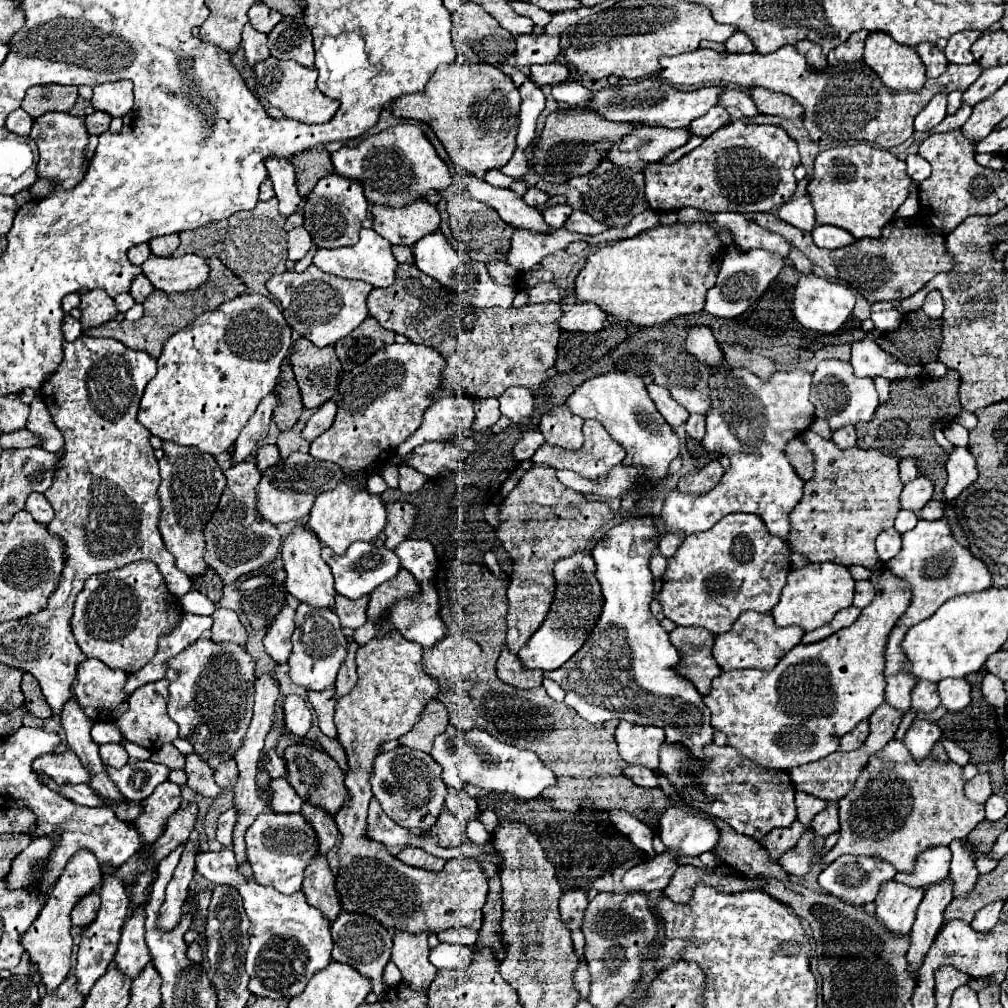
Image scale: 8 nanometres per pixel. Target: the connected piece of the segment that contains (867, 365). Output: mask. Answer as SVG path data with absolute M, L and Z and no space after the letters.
M868 332L862 340L852 344L852 358L850 364L854 366L856 376L884 376L888 380L896 380L896 378L916 378L920 376L922 368L920 366L908 366L898 362L894 356L890 356L888 352L884 352L876 338L880 332Z

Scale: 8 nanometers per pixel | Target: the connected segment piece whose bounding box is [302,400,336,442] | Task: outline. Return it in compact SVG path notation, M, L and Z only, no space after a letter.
M326 400L326 402L318 408L318 412L314 412L314 414L310 416L310 420L306 422L306 426L304 426L304 430L302 430L302 436L304 436L308 442L316 440L322 432L326 432L326 430L332 426L334 416L336 416L336 402L334 402L334 400Z

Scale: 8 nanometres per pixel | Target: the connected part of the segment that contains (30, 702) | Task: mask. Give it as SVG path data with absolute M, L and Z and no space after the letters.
M24 674L22 676L22 692L26 696L26 710L38 718L50 718L52 716L52 710L38 686L38 680L32 676L32 674Z

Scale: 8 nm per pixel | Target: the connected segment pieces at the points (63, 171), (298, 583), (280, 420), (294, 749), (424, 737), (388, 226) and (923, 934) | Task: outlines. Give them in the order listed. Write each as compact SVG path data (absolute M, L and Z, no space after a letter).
M46 112L34 120L30 138L36 142L38 152L40 152L38 176L54 180L56 190L74 188L76 182L80 182L80 178L86 172L84 148L88 144L88 132L84 126L84 118L72 116L68 112Z
M296 526L282 542L282 560L286 570L286 588L300 602L308 602L316 608L332 608L336 590L332 588L332 574L328 564L320 556L322 544L318 536L306 526Z
M288 358L282 362L280 370L282 370L280 380L274 388L274 392L278 396L278 406L274 408L274 422L278 424L280 430L288 430L298 422L304 406L302 406L300 390L298 390L298 384L294 380Z
M292 744L284 750L284 762L286 762L286 780L292 784L292 788L296 788L296 792L306 802L316 804L330 814L336 814L342 808L344 800L348 800L348 792L344 788L344 772L326 752L306 744Z
M432 700L422 710L422 716L414 724L414 728L410 732L406 732L404 736L400 736L398 742L402 746L410 746L410 748L428 752L428 748L432 748L434 736L440 734L440 732L444 732L446 726L448 726L448 722L450 720L448 720L446 708L438 700Z
M412 200L402 208L372 206L372 228L390 244L412 246L424 234L436 232L438 226L440 214L426 200Z
M950 876L946 880L930 884L926 888L926 896L920 902L918 916L916 916L916 922L912 926L912 934L910 934L912 946L908 950L908 962L910 962L910 972L914 976L918 976L920 964L922 964L928 948L932 946L932 942L942 926L944 908L954 898L952 892L954 892L954 882Z

